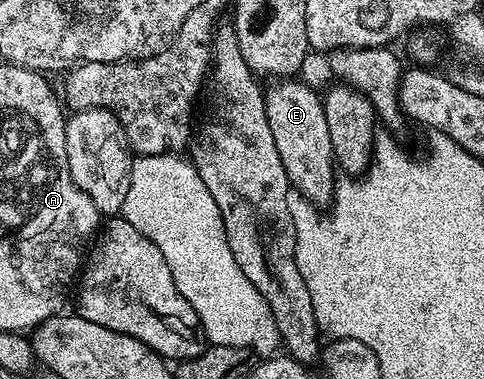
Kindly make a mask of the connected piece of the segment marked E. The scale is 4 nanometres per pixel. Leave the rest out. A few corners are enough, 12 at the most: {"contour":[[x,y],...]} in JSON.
{"contour":[[283,77],[263,97],[292,188],[327,205],[337,182],[320,92]]}

